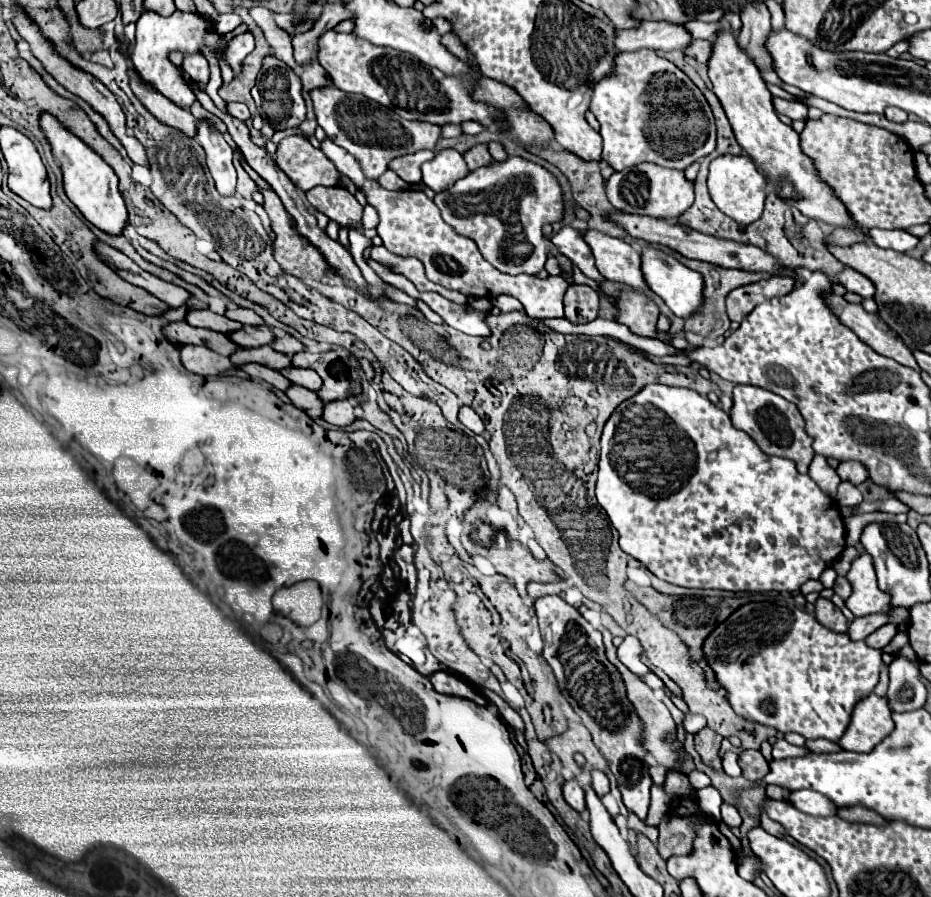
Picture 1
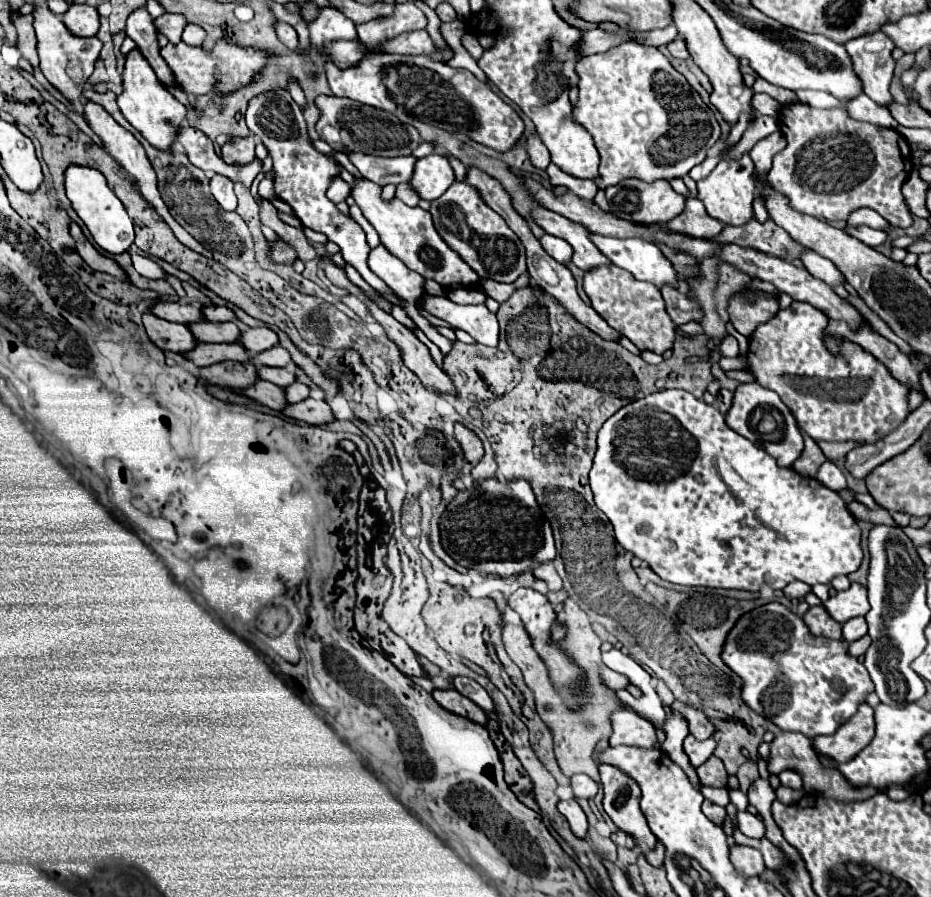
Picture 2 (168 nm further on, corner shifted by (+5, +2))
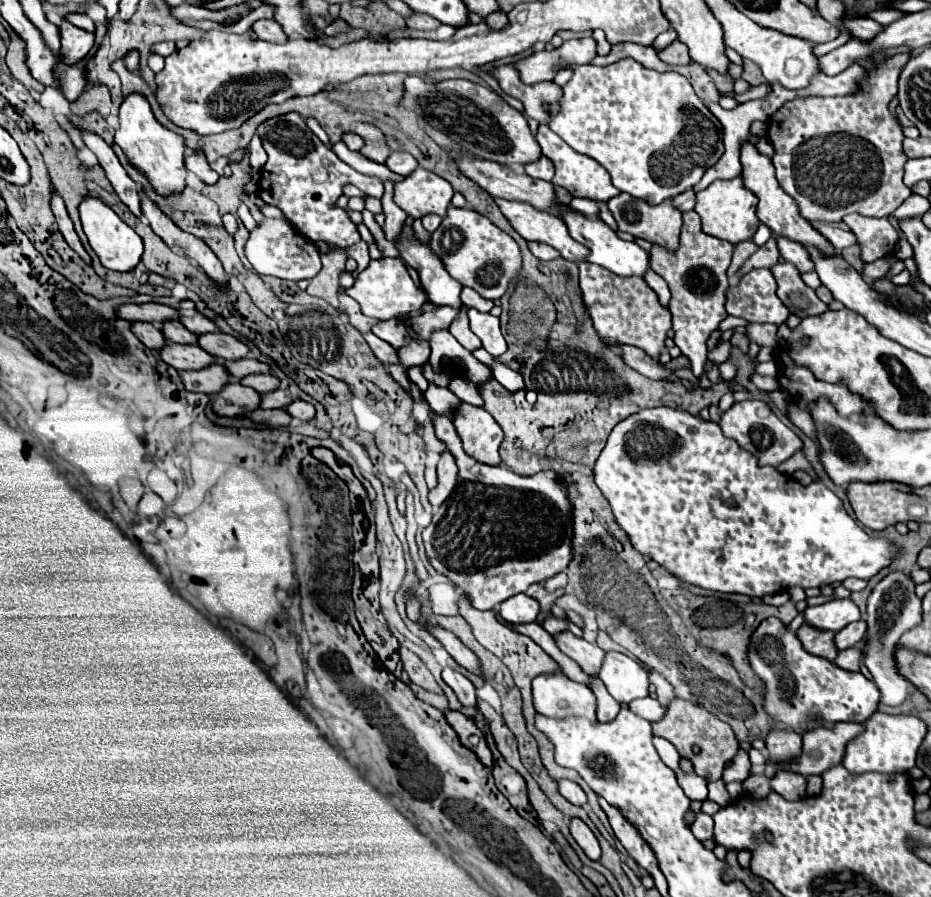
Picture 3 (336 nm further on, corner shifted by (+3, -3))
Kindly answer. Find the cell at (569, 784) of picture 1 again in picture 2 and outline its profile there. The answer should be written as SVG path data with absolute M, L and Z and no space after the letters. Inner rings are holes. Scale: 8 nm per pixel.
M575 800L559 802L559 812L567 818L567 822L571 826L571 832L577 838L587 838L587 816Z

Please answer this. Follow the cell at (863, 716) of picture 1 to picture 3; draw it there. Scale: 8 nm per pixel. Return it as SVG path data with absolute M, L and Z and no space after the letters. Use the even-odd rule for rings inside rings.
M835 723L831 727L815 727L811 731L803 733L803 753L793 765L771 765L767 763L765 776L772 778L775 771L789 769L795 773L801 773L805 777L809 775L823 775L827 769L841 763L845 755L845 743L849 739L861 735L865 725L863 723Z

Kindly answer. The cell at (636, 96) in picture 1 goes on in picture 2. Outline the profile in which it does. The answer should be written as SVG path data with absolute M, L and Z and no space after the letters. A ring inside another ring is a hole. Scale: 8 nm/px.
M623 42L615 48L611 48L609 52L603 52L603 54L595 54L595 56L585 56L577 66L575 66L575 72L579 76L579 98L577 98L577 104L573 106L571 110L571 118L573 122L581 124L591 136L593 136L593 142L595 142L595 148L599 150L599 156L601 156L601 182L598 185L599 189L605 190L608 186L613 184L619 184L621 180L627 180L627 178L639 178L643 182L655 182L655 180L673 180L673 178L683 178L685 174L691 172L693 166L701 164L705 158L707 158L707 150L721 138L721 126L713 114L713 110L701 100L701 96L691 88L691 84L685 80L683 74L679 74L671 64L669 60L653 46L641 46L641 44L635 44L635 42Z

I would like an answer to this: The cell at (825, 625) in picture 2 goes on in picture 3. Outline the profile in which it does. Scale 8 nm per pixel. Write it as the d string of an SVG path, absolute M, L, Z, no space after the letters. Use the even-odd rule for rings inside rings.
M803 623L799 629L797 629L797 637L801 639L803 647L813 653L813 655L819 655L819 657L825 657L829 661L835 661L837 657L837 647L835 647L835 633L833 631L821 631L817 627L809 627L807 623Z

